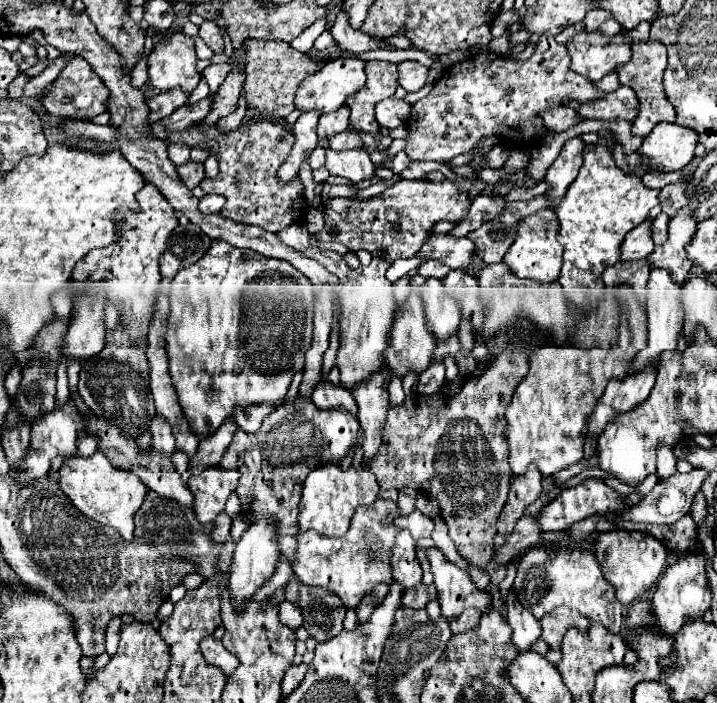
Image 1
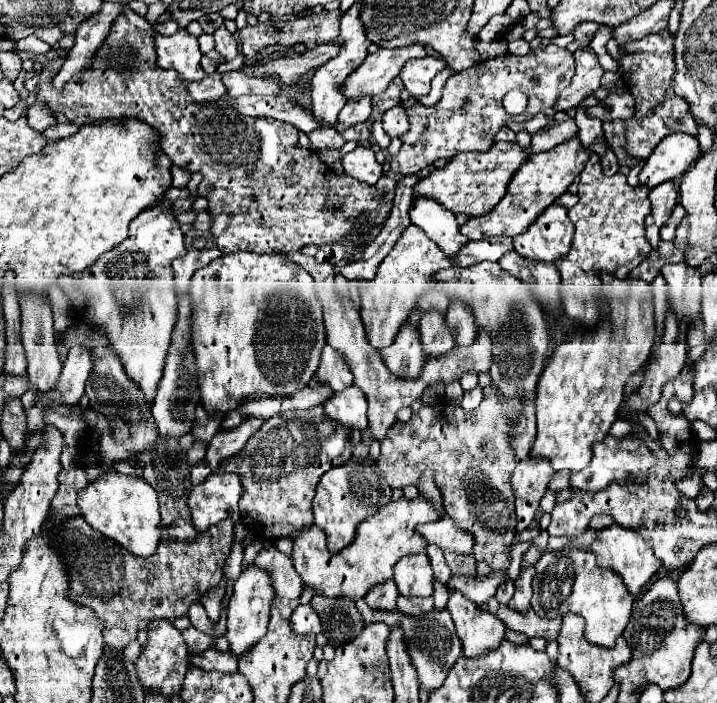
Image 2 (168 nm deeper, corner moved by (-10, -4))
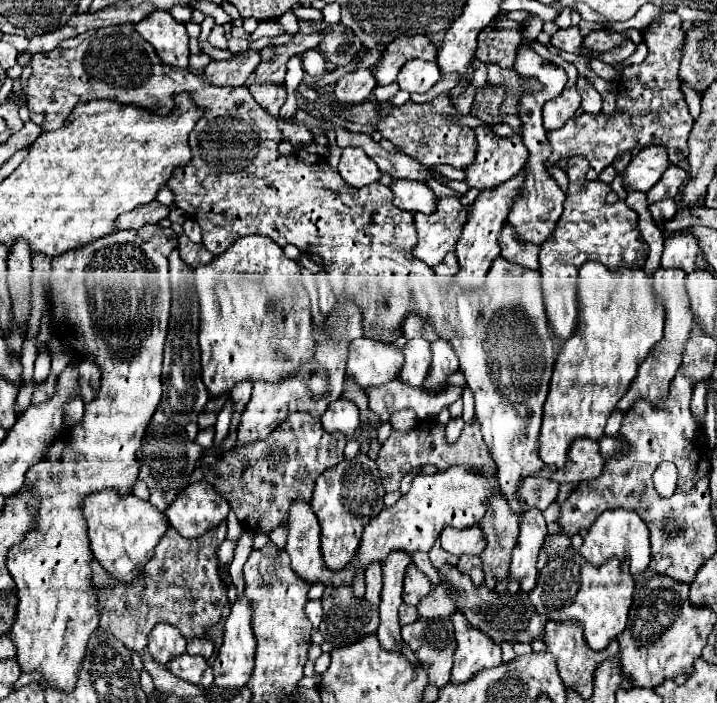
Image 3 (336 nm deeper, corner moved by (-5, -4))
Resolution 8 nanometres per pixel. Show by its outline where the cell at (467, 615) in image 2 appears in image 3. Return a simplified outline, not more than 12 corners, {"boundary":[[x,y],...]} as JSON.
{"boundary":[[451,616],[457,648],[451,684],[501,664],[501,646],[465,616]]}

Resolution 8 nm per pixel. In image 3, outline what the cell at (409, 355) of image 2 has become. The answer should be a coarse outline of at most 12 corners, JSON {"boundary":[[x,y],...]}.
{"boundary":[[359,338],[349,344],[345,376],[379,386],[399,376],[403,352]]}

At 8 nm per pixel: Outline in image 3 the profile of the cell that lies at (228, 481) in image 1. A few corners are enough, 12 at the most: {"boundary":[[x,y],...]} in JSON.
{"boundary":[[195,482],[165,516],[185,538],[227,518],[229,504],[207,482]]}

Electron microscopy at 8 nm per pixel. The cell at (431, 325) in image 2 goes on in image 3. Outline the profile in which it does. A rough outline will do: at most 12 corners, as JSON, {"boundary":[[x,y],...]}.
{"boundary":[[423,338],[405,344],[399,380],[413,388],[429,372],[431,344]]}

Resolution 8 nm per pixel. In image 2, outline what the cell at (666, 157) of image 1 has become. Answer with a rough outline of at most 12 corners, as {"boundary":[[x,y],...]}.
{"boundary":[[666,136],[646,158],[640,184],[680,178],[698,160],[698,138]]}

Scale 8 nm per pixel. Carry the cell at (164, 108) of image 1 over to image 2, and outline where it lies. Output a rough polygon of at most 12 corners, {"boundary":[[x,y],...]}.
{"boundary":[[222,74],[188,84],[190,96],[202,104],[226,94]]}

